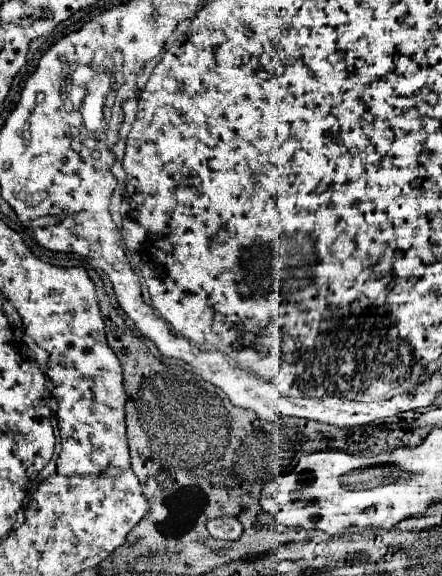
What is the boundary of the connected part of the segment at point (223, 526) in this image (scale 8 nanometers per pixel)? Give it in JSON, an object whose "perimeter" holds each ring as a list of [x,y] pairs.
{"perimeter":[[[229,516],[209,520],[207,530],[217,540],[237,540],[243,534],[241,522],[237,518],[229,518]]]}

